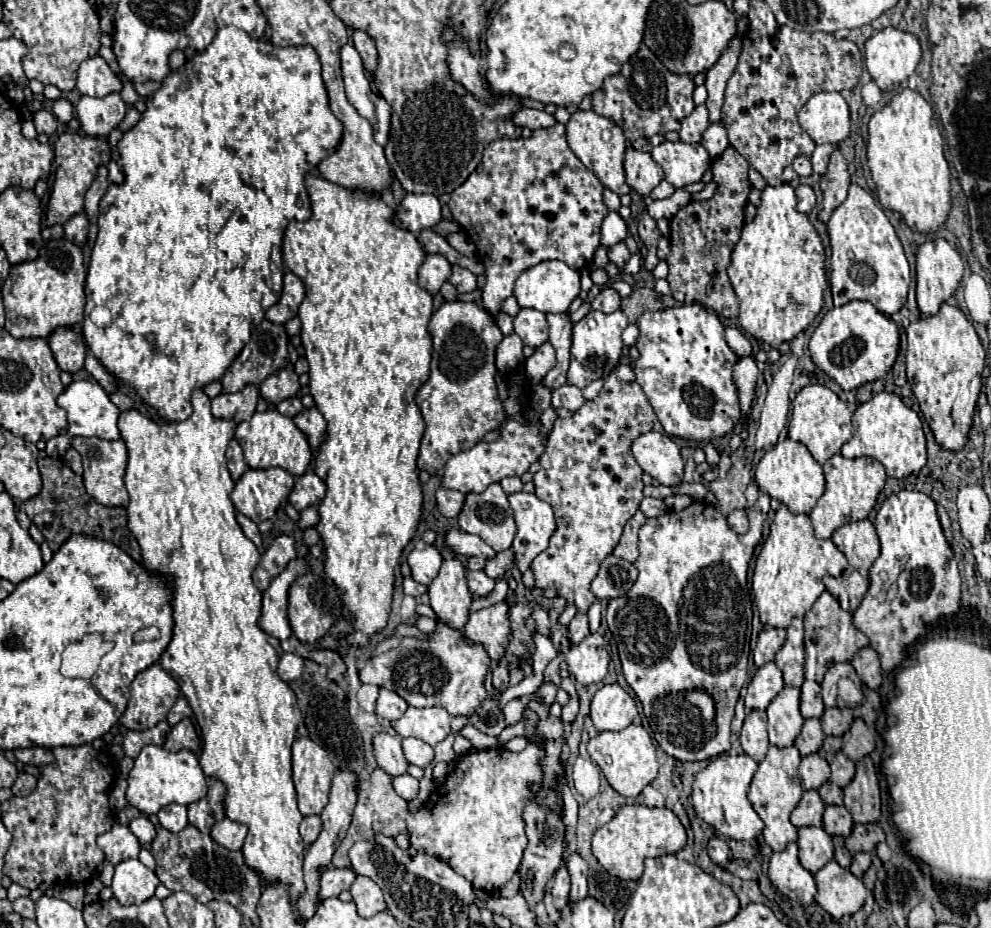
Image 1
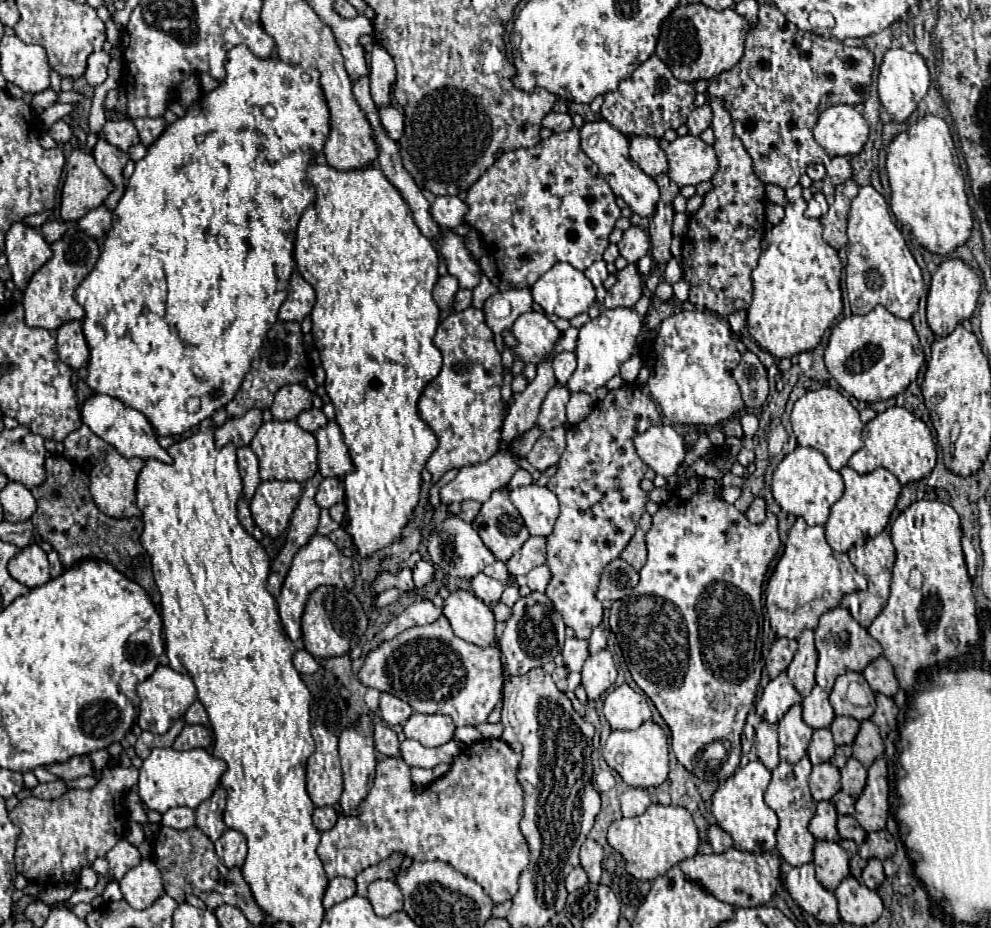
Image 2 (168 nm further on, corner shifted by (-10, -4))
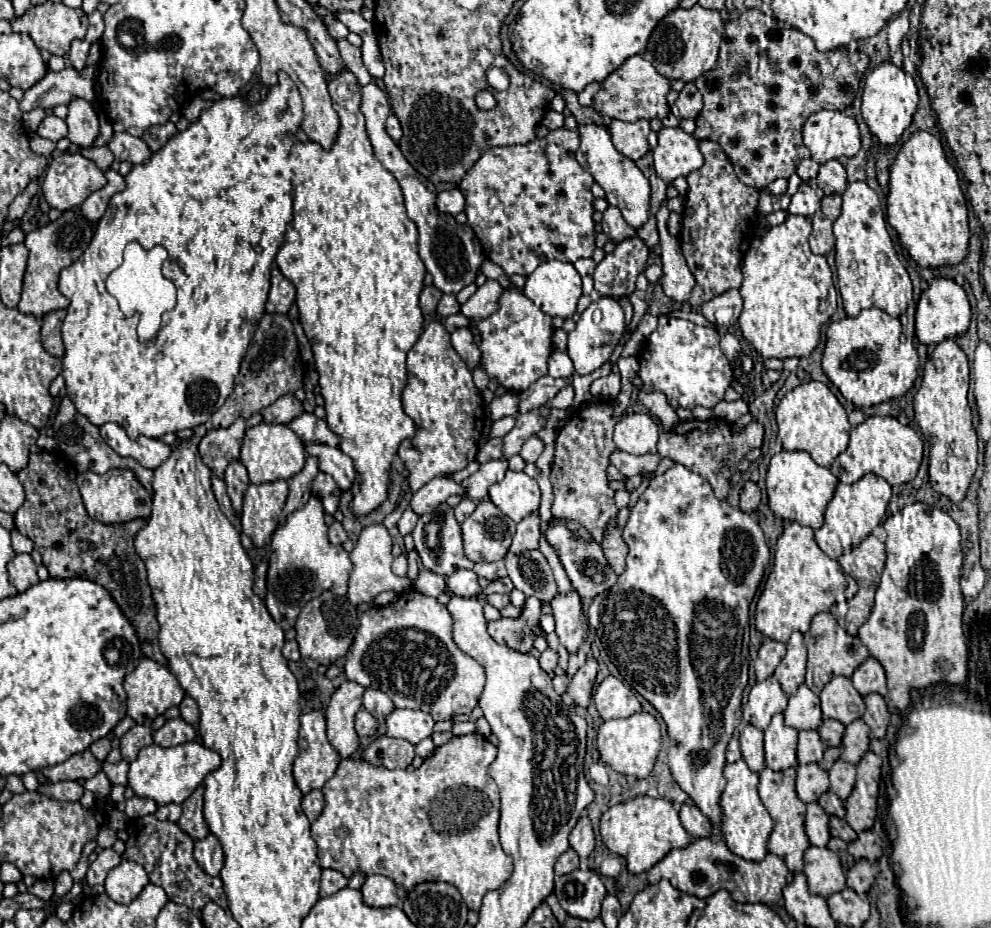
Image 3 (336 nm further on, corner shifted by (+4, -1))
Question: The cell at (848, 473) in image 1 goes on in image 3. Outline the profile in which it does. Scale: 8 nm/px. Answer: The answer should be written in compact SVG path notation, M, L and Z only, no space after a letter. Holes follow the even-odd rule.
M872 473L864 475L860 481L856 481L852 485L840 483L836 487L836 493L834 493L832 501L828 503L824 525L814 531L818 547L830 559L838 559L842 553L858 547L874 531L874 527L880 525L880 521L886 513L886 507L890 503L890 495L892 495L890 485L882 477L872 475Z

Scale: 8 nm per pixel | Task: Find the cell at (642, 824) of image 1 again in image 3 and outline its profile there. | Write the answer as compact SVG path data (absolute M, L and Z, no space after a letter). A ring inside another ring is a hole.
M638 795L634 799L628 799L624 803L610 807L600 819L600 835L606 847L612 853L624 857L628 871L636 875L652 869L670 849L688 847L692 839L682 827L680 817L670 801L662 797L652 799L648 795Z

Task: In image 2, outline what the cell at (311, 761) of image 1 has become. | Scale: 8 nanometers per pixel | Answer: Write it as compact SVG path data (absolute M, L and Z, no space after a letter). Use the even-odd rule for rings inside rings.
M324 726L312 728L316 748L306 764L306 790L316 808L336 806L342 794L338 738Z

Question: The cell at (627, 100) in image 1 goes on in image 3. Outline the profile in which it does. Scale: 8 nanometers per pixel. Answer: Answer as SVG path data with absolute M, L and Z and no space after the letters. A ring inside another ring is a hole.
M632 55L626 59L614 73L610 73L604 81L600 91L594 97L594 109L610 119L620 121L636 121L636 119L664 119L670 113L670 107L666 103L666 95L670 91L670 81L662 77L652 63L648 63L642 55Z

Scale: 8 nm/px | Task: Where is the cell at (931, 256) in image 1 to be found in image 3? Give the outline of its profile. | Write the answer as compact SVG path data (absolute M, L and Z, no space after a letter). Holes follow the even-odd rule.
M936 277L918 301L918 307L916 307L916 337L924 345L936 345L944 339L964 335L970 327L970 319L972 319L972 311L970 311L970 303L968 303L964 289L956 281Z

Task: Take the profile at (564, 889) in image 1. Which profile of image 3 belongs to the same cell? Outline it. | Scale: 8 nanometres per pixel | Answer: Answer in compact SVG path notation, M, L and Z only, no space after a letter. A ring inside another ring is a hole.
M568 849L564 855L560 855L554 869L556 869L556 875L566 875L566 873L572 873L574 869L578 869L578 855L576 855L576 851Z

